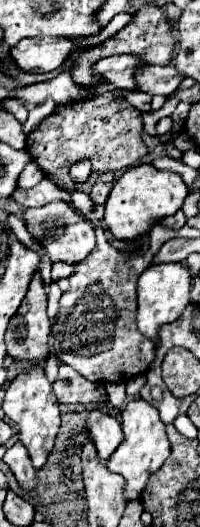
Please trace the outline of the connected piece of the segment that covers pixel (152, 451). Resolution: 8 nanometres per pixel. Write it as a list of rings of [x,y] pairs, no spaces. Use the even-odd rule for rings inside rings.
[[[142,398],[130,400],[128,406],[124,408],[122,430],[124,430],[124,440],[118,446],[118,450],[112,454],[112,458],[106,462],[106,466],[110,472],[118,472],[120,476],[124,476],[124,480],[126,480],[124,498],[126,500],[138,500],[150,474],[154,474],[164,464],[164,460],[168,458],[170,442],[166,436],[166,426],[158,416],[158,410]]]

